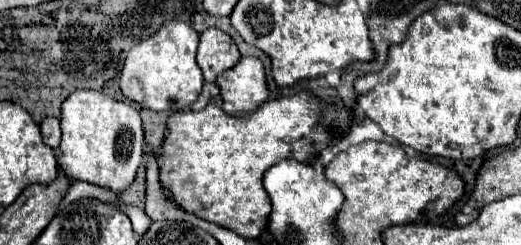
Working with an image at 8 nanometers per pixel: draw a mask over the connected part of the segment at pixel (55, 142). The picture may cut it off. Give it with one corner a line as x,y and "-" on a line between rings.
46,118
42,124
40,124
40,130
42,130
42,138
44,138
44,144
48,144
50,148
58,148
60,146
60,120
58,118

